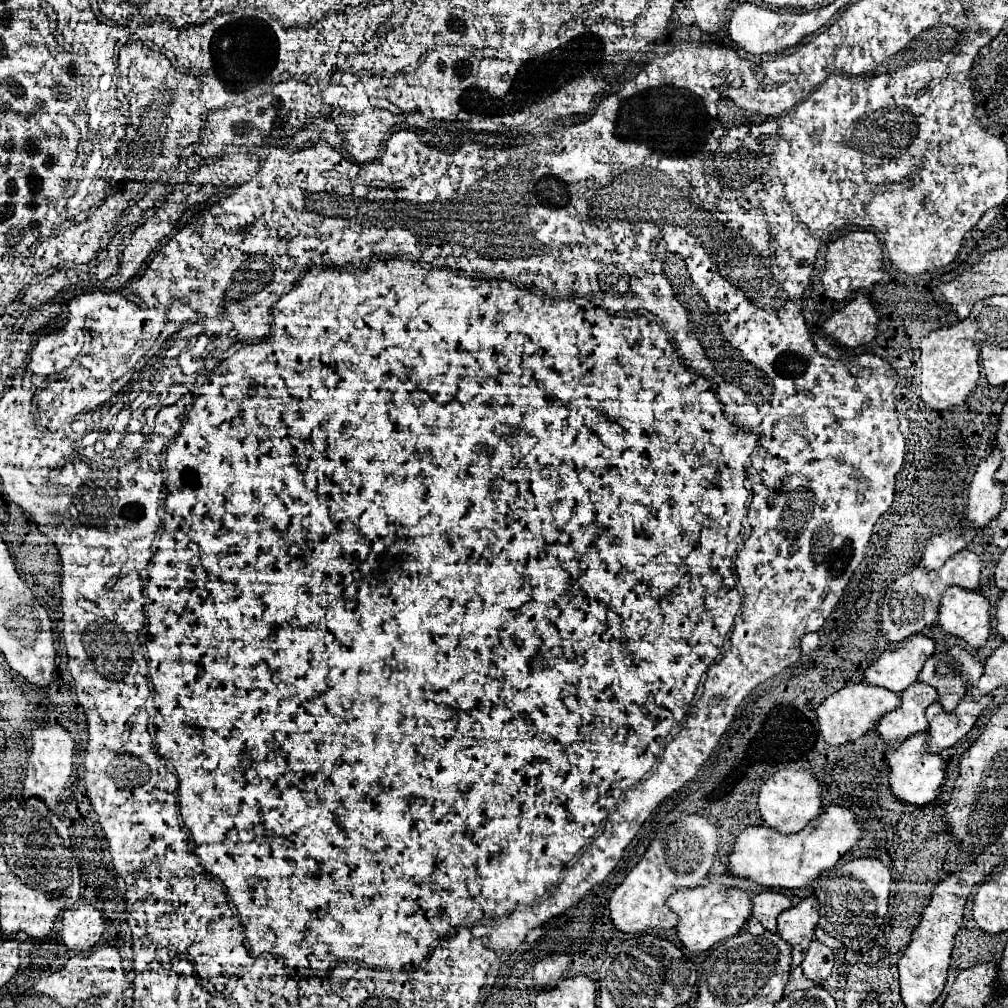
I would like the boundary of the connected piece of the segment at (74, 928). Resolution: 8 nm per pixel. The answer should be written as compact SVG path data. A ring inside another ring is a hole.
M88 902L68 908L62 914L62 942L76 952L94 946L105 929L102 914Z

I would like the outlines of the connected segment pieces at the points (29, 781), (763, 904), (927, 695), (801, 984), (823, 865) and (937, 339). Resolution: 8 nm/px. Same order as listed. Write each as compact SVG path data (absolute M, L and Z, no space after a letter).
M43 724L34 728L28 734L30 740L30 752L28 754L28 766L24 766L24 786L18 786L18 798L42 798L50 810L56 810L62 790L72 774L74 754L74 740L68 734L68 730L60 724Z
M776 890L760 892L760 894L756 894L752 898L752 902L754 902L752 916L758 918L758 922L768 932L776 932L776 918L778 918L778 914L792 906L792 900L784 892L776 892Z
M914 682L900 698L900 708L884 714L878 722L878 734L884 740L906 740L920 730L928 730L926 708L938 700L938 692L924 682Z
M796 966L796 968L792 968L792 972L790 972L790 980L788 980L788 984L786 984L784 994L790 994L790 992L794 992L794 990L804 990L804 988L808 988L808 986L816 986L816 982L808 980L808 978L804 976L802 968Z
M830 804L816 820L808 822L808 826L796 834L780 834L768 826L746 828L734 844L728 870L734 876L752 878L764 888L808 888L812 880L816 880L824 870L832 868L846 852L850 852L860 838L862 830L856 814L846 806Z
M972 316L952 326L944 326L932 330L928 336L920 340L920 384L924 384L920 392L920 402L924 402L930 410L948 410L952 406L960 406L978 386L980 378L980 350L984 346L984 330L976 326Z

